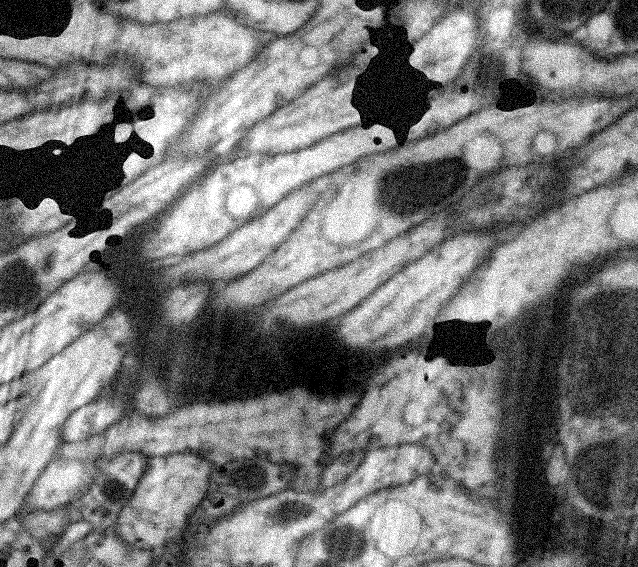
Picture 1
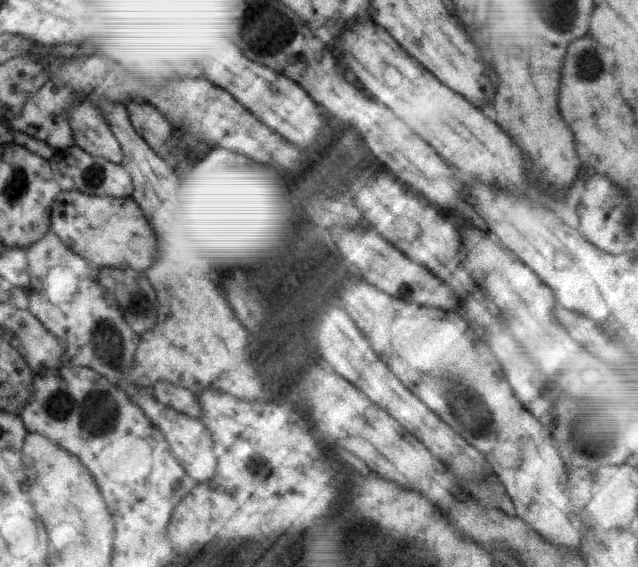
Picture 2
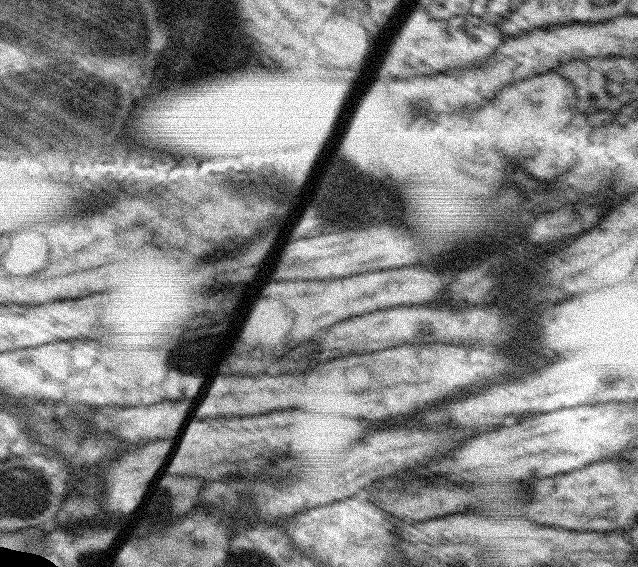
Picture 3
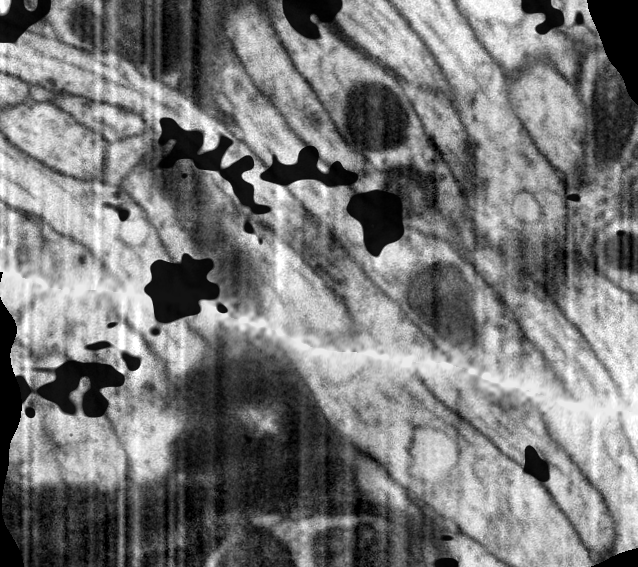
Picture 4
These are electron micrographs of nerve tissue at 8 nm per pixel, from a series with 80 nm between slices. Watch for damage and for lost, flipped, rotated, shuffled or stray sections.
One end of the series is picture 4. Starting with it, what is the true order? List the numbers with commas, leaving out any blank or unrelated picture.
4, 3, 1, 2

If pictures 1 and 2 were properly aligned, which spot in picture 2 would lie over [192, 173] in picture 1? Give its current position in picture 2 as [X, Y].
[420, 173]

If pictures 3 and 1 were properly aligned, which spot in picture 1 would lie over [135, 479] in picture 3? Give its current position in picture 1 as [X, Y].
[458, 42]

